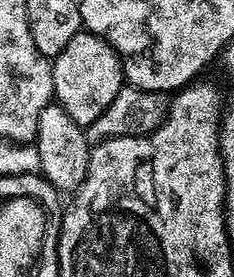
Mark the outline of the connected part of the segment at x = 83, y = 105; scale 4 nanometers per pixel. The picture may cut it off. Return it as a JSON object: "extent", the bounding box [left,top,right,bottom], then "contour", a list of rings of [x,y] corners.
{"extent":[51,30,125,128],"contour":[[[86,30],[76,33],[51,65],[54,97],[58,105],[83,128],[90,126],[107,110],[125,84],[119,53],[105,38]]]}

